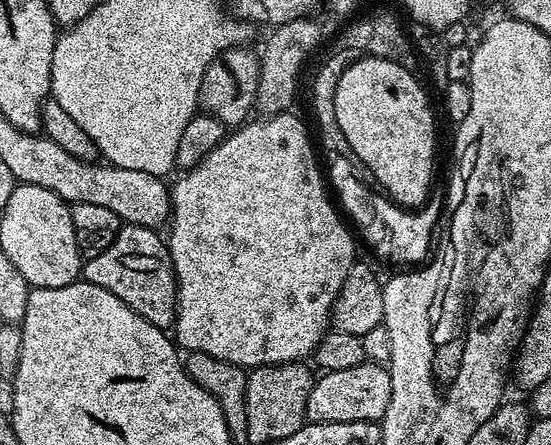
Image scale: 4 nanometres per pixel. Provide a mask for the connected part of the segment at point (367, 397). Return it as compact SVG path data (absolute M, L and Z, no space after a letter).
M365 361L354 369L324 371L313 382L310 401L306 401L306 420L310 423L376 423L390 405L390 373L383 363Z

